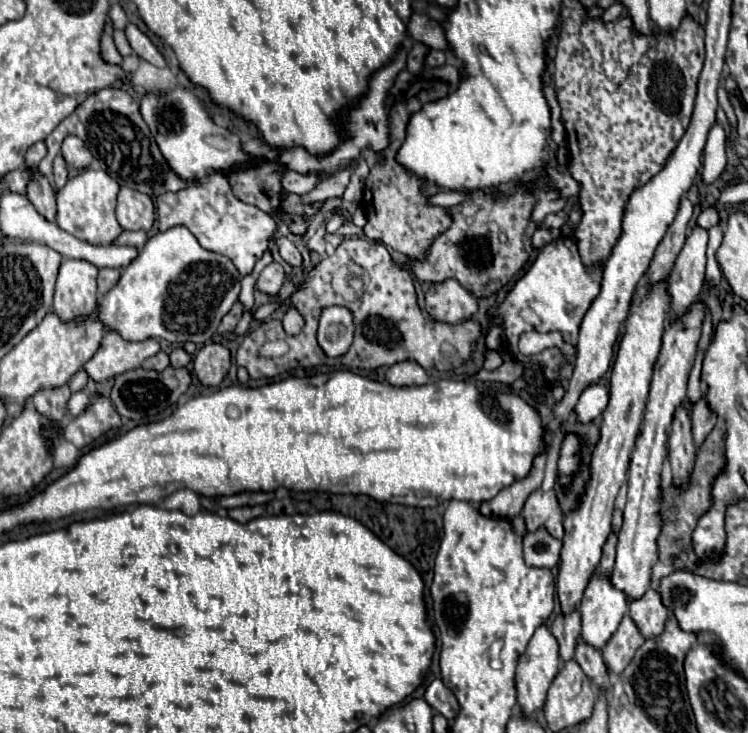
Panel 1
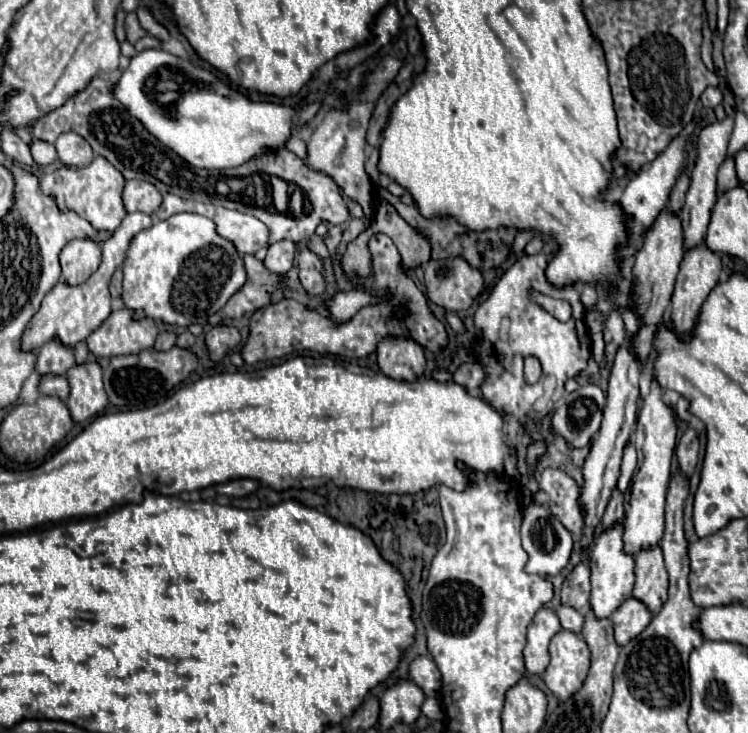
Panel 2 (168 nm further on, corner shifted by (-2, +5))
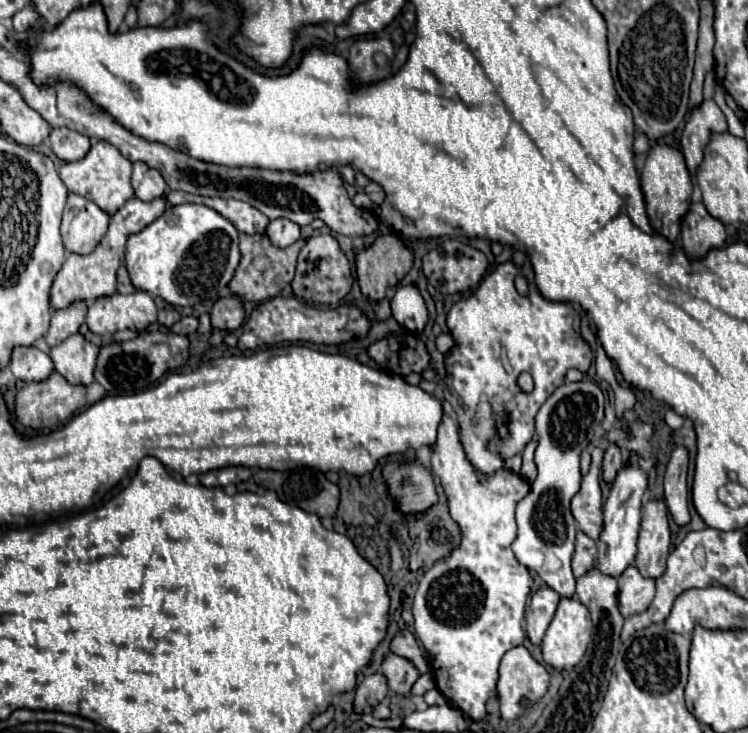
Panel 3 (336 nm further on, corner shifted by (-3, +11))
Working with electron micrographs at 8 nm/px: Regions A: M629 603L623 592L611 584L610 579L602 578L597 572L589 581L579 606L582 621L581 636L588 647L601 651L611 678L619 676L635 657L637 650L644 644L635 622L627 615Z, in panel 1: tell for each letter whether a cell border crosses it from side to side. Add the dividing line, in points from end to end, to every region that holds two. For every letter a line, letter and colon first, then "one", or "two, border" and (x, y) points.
A: two, border (626, 615), (614, 632), (600, 650)

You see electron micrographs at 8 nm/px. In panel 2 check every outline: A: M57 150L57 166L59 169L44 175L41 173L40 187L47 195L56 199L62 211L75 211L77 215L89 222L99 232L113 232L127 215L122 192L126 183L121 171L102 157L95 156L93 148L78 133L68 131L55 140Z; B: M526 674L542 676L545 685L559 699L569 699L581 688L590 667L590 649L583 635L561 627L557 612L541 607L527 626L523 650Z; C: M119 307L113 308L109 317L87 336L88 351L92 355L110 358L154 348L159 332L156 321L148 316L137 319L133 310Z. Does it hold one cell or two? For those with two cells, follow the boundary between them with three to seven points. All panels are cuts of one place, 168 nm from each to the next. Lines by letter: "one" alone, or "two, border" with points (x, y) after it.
A: two, border (96, 156), (84, 166), (59, 165)
B: two, border (562, 628), (549, 640), (547, 647), (549, 660), (545, 665), (542, 675)
C: one

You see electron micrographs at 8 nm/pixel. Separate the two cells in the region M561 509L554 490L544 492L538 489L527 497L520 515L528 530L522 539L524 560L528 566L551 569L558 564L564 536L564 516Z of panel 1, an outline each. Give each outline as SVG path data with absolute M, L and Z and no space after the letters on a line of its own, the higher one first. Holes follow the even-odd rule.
M541 489L532 492L523 505L520 515L525 520L528 532L539 528L549 532L556 539L564 536L564 516L554 490L544 492Z
M544 528L527 534L522 539L524 560L534 568L553 568L560 560L562 539L556 539Z

